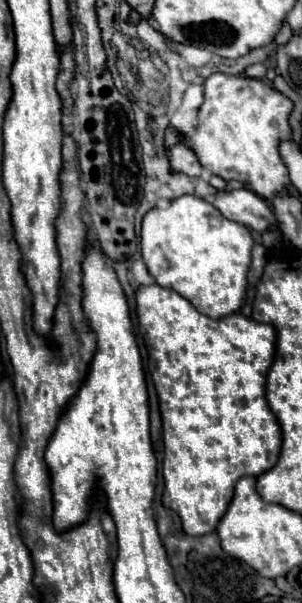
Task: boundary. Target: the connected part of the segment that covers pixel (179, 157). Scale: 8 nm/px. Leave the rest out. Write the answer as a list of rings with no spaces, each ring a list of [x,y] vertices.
[[[177,143],[169,149],[169,161],[171,161],[171,169],[175,169],[177,173],[185,173],[185,175],[201,175],[201,165],[195,157],[195,153],[185,147],[183,143]]]

